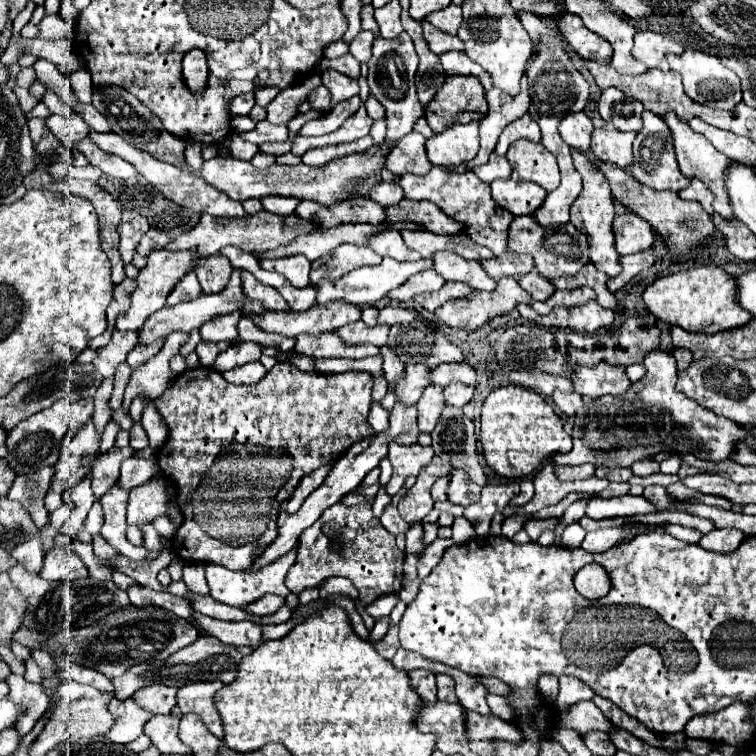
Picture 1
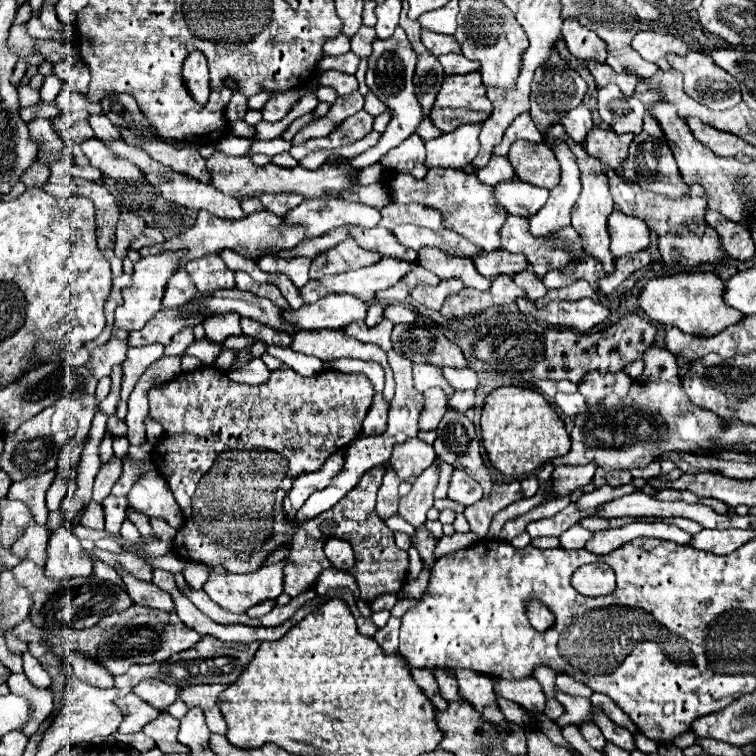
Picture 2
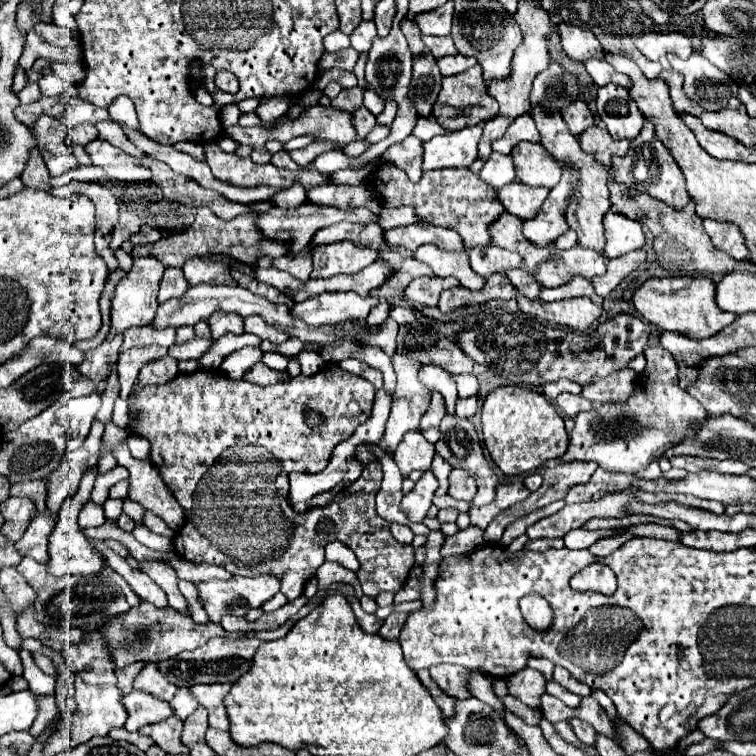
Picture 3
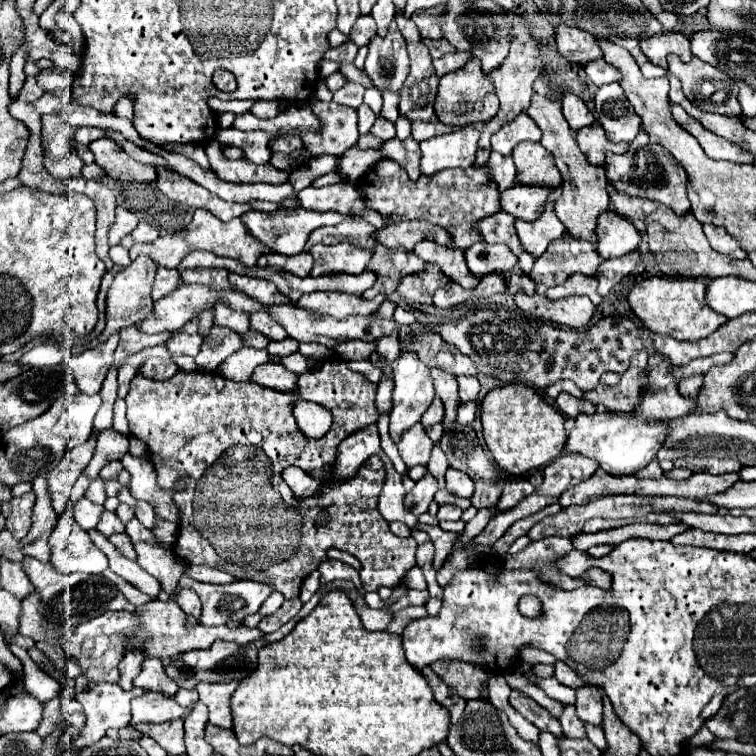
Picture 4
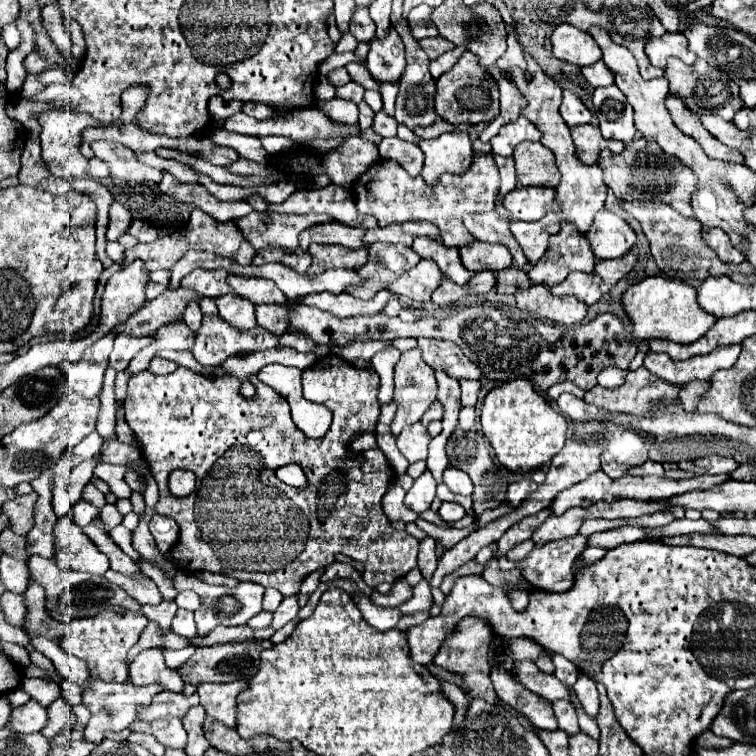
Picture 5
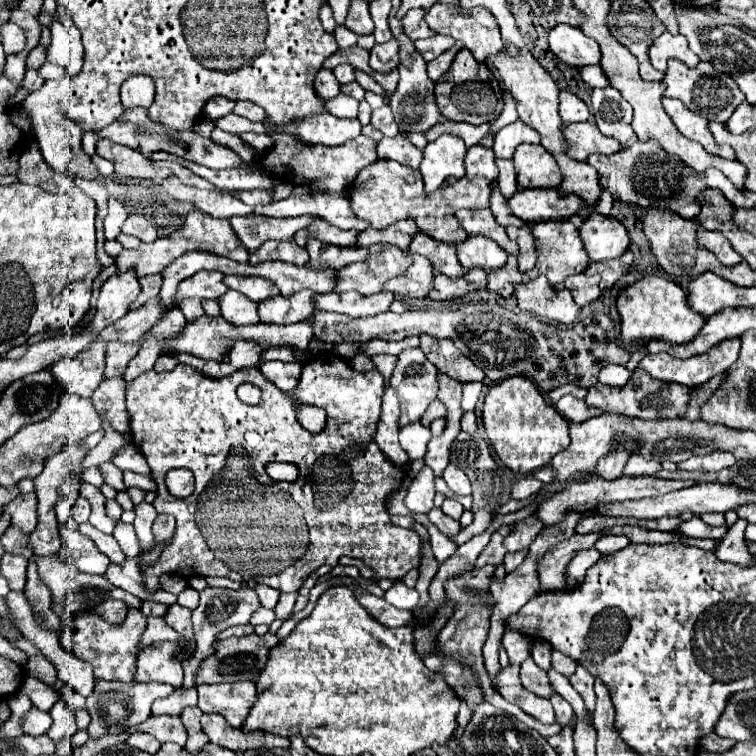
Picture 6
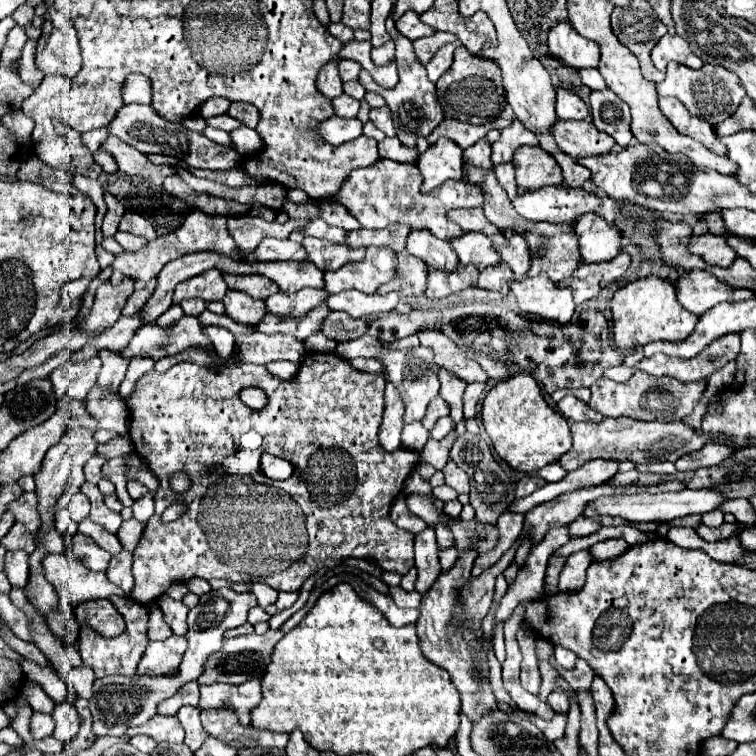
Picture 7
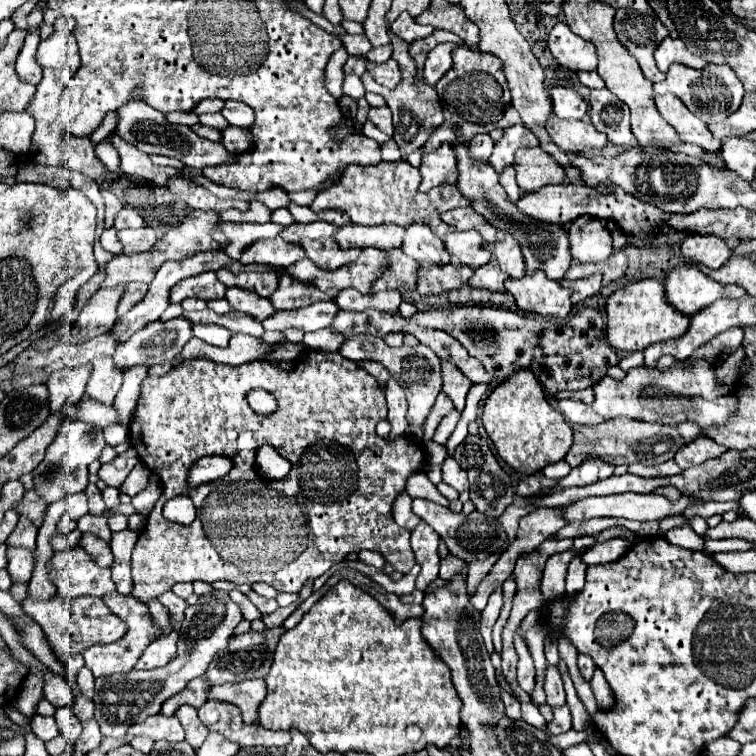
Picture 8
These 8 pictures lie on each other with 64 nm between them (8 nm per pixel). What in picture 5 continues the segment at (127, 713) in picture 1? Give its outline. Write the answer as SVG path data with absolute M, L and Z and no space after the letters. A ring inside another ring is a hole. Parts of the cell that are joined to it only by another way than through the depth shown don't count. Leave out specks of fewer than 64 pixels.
M160 692L152 698L152 704L148 708L142 708L138 718L140 720L156 720L162 716L184 716L188 708L198 704L198 696L186 696L184 692Z

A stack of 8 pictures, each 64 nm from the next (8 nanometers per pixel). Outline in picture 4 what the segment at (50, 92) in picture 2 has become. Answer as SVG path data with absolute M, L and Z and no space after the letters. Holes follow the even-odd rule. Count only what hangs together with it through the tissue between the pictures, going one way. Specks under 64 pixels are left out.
M42 70L37 76L37 83L45 92L49 92L55 89L69 89L72 85L72 78L66 78L62 74L54 72L54 70Z

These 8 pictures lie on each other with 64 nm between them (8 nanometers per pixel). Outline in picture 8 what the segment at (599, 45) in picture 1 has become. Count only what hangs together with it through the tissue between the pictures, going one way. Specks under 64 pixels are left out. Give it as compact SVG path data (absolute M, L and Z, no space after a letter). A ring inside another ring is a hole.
M558 22L552 28L548 36L548 48L558 60L558 64L568 70L592 72L598 66L594 44L584 38L578 38L564 22Z

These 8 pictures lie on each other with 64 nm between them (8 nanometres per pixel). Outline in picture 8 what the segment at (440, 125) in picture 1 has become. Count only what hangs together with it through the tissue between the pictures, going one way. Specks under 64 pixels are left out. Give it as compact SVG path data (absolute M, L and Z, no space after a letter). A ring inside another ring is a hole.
M456 46L452 52L452 58L454 58L454 66L436 84L438 98L442 102L444 112L448 112L450 116L462 118L466 122L478 122L478 124L498 122L504 116L506 108L510 108L512 104L502 60L494 54L480 52L468 46Z

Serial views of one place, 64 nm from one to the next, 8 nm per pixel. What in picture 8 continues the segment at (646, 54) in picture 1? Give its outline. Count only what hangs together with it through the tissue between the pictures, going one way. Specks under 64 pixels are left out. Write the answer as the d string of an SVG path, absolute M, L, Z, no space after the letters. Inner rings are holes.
M670 36L656 48L654 56L656 56L656 64L660 72L668 72L670 64L674 62L690 66L690 68L698 68L698 70L708 66L708 62L702 56L692 54L680 38L670 38Z

